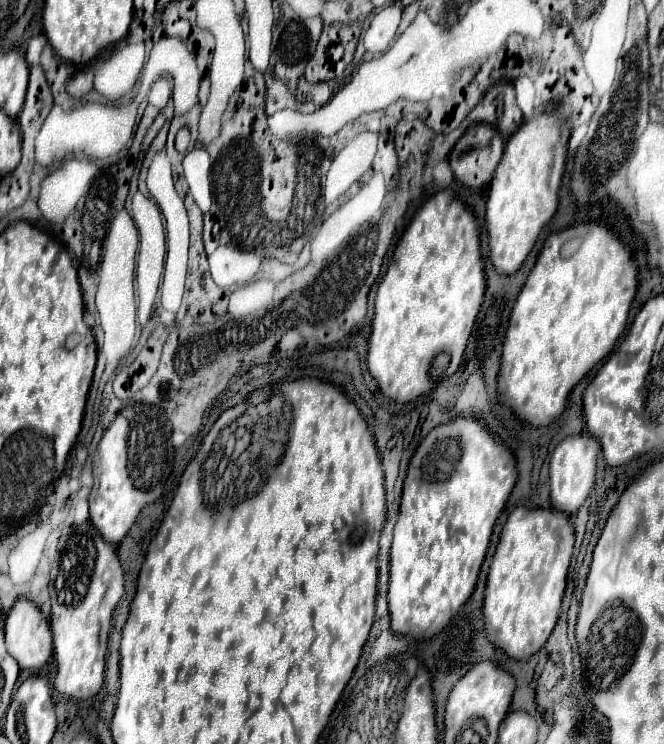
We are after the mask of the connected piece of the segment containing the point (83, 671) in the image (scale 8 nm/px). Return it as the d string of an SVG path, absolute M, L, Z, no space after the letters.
M91 522L75 526L65 542L59 546L59 560L51 566L51 630L53 630L53 656L57 660L55 690L77 698L93 698L105 678L105 640L101 646L101 600L109 588L109 566L117 564L115 546L105 542Z

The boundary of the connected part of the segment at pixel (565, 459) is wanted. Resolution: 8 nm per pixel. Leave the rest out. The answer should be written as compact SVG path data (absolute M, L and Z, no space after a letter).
M579 434L579 436L567 436L563 442L557 444L551 464L549 464L549 478L551 478L551 504L559 512L575 514L577 508L585 502L589 496L593 482L595 482L595 466L597 466L597 454L601 452L599 442L591 434Z

